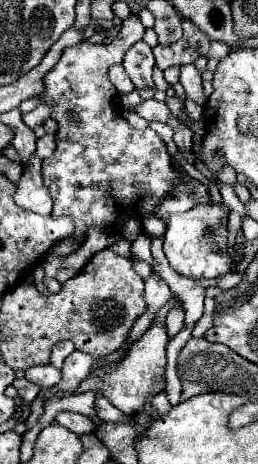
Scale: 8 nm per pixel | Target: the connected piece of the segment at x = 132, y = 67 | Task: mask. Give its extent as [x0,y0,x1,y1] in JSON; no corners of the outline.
[123,42,157,100]

